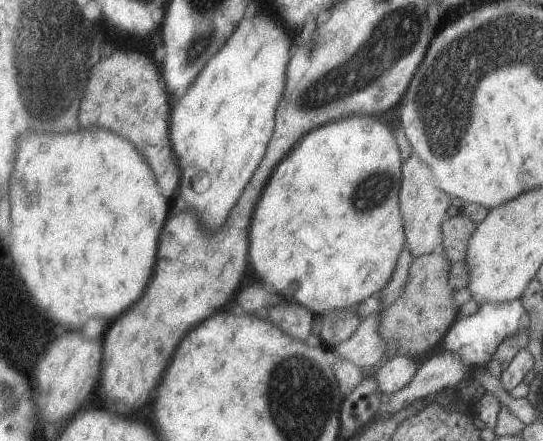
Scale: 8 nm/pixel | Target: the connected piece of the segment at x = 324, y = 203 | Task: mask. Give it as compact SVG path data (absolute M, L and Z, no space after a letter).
M351 114L312 129L305 134L294 148L275 167L267 187L263 189L263 195L255 207L251 229L249 229L249 271L254 281L263 287L285 299L287 302L295 302L307 308L315 317L323 316L335 310L347 310L357 308L371 294L381 291L392 278L396 263L401 251L406 247L403 220L399 203L399 185L401 183L401 170L403 157L395 143L395 137L385 125L379 122L378 117L365 114Z

